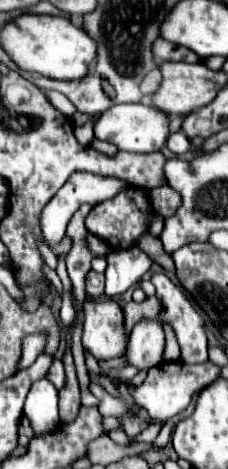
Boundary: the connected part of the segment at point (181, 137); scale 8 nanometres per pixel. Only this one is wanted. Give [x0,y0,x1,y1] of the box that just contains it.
[168,131,192,153]

